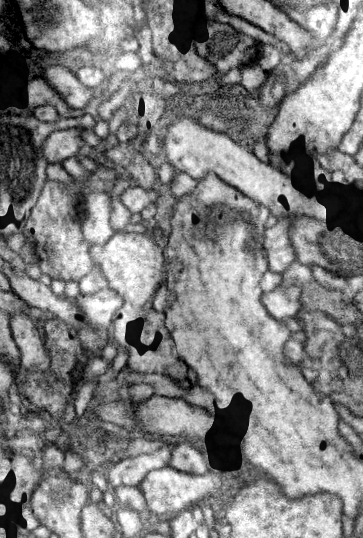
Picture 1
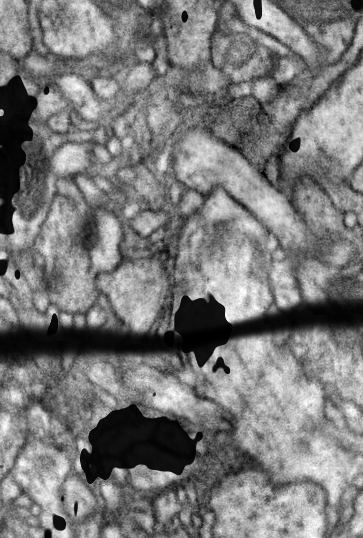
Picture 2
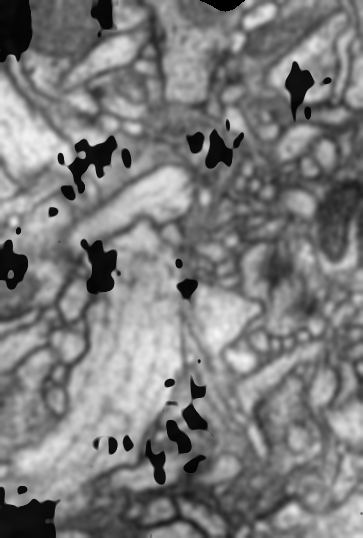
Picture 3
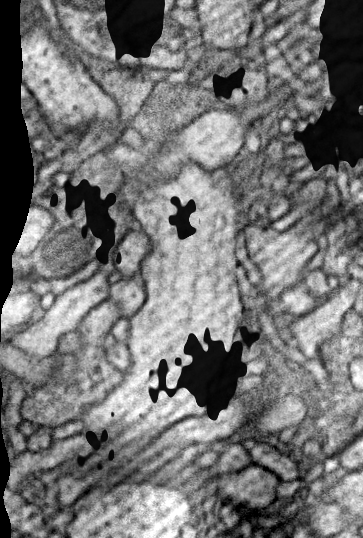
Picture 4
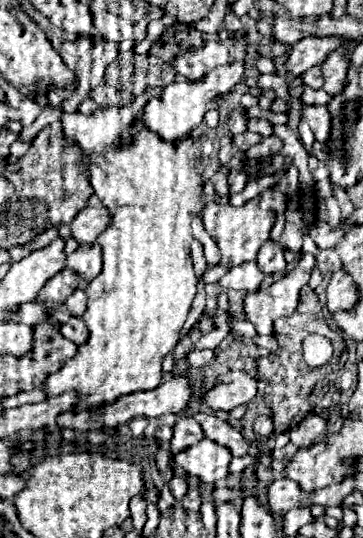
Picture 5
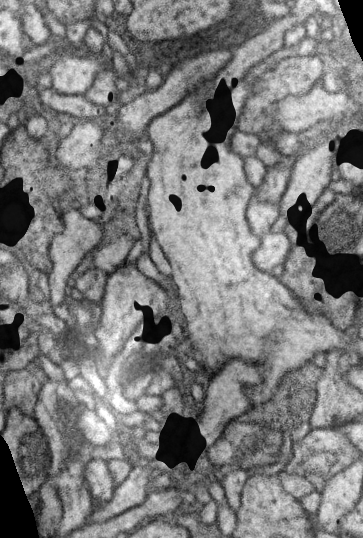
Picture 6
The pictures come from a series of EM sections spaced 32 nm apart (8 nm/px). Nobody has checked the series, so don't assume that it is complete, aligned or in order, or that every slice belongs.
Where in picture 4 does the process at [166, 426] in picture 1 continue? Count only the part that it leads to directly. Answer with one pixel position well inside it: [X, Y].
[227, 417]

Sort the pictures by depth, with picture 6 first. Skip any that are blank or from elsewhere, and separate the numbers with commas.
6, 5, 4, 3, 2, 1

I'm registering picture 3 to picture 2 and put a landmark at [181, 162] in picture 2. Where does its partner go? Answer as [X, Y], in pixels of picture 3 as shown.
[184, 197]

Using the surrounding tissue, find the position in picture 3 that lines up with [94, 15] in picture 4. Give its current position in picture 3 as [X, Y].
[58, 59]

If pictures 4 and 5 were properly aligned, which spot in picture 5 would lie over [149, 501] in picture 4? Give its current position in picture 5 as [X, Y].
[99, 473]

